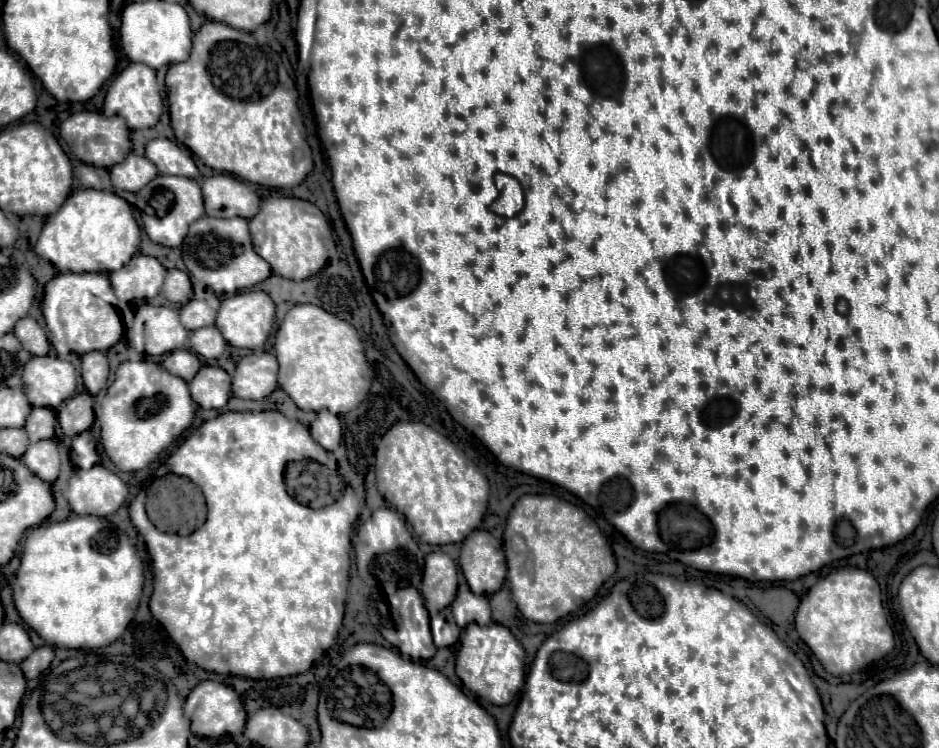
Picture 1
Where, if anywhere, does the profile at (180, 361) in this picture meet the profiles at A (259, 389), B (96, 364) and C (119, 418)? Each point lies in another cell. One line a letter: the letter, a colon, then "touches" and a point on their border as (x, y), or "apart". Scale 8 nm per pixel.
A: apart
B: apart
C: touches (171, 373)

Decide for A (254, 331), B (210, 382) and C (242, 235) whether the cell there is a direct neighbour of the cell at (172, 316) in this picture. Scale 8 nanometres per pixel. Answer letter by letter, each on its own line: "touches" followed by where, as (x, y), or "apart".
A: apart
B: apart
C: apart

